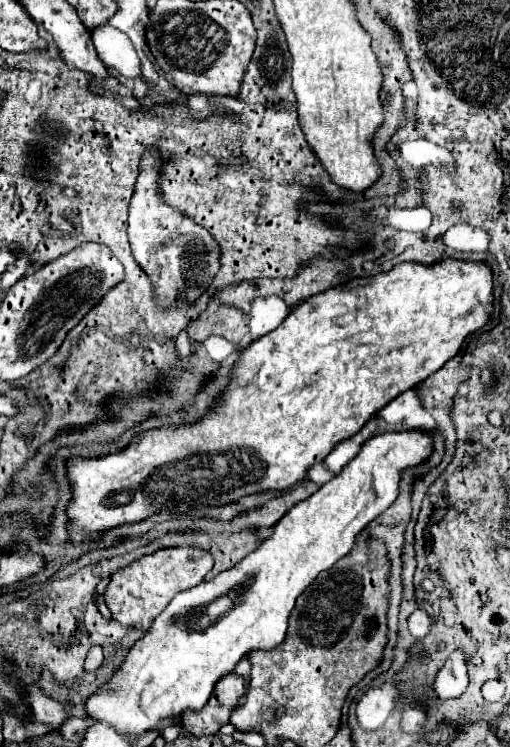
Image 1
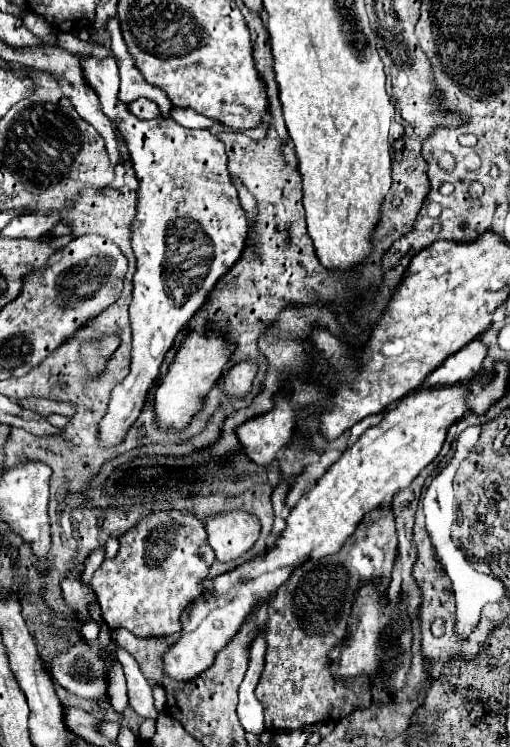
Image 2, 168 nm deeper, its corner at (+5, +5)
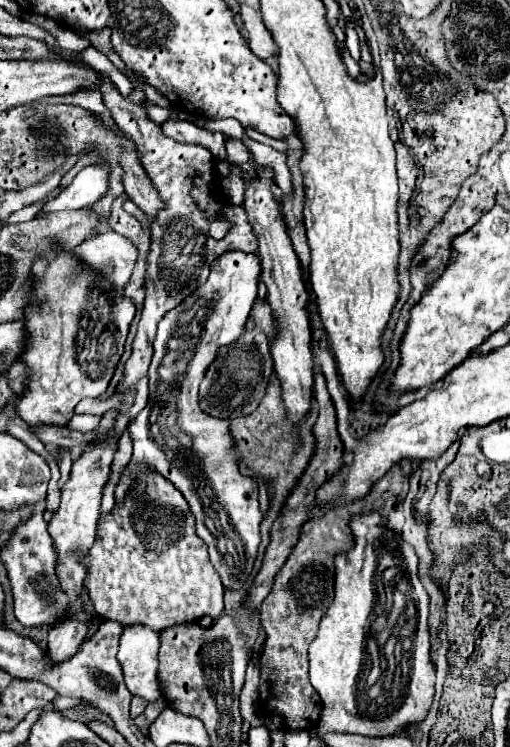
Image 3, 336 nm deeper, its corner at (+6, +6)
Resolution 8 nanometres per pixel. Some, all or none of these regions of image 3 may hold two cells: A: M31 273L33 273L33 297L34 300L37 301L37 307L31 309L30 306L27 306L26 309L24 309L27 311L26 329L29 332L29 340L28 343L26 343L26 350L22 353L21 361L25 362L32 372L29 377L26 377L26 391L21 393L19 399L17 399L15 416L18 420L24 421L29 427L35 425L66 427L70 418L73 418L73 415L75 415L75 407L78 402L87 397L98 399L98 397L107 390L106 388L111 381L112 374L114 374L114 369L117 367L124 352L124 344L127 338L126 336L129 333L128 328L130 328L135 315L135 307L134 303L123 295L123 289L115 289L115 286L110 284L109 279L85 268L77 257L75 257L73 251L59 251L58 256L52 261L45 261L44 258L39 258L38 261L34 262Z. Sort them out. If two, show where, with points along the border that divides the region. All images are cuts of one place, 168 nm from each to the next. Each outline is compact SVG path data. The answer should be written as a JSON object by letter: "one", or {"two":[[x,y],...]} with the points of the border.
{"A":"one"}

